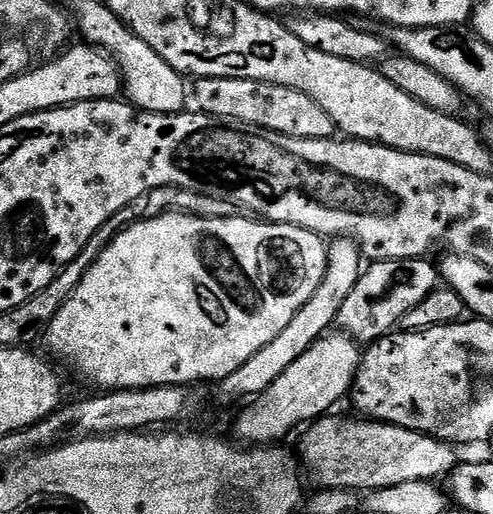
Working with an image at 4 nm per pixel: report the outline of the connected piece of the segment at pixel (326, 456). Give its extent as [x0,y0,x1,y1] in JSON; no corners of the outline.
[301,416,459,492]

